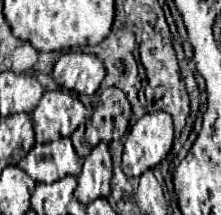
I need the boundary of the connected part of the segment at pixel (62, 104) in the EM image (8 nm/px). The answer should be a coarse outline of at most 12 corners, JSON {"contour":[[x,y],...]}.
{"contour":[[45,91],[31,113],[35,141],[61,137],[63,119],[74,98]]}

